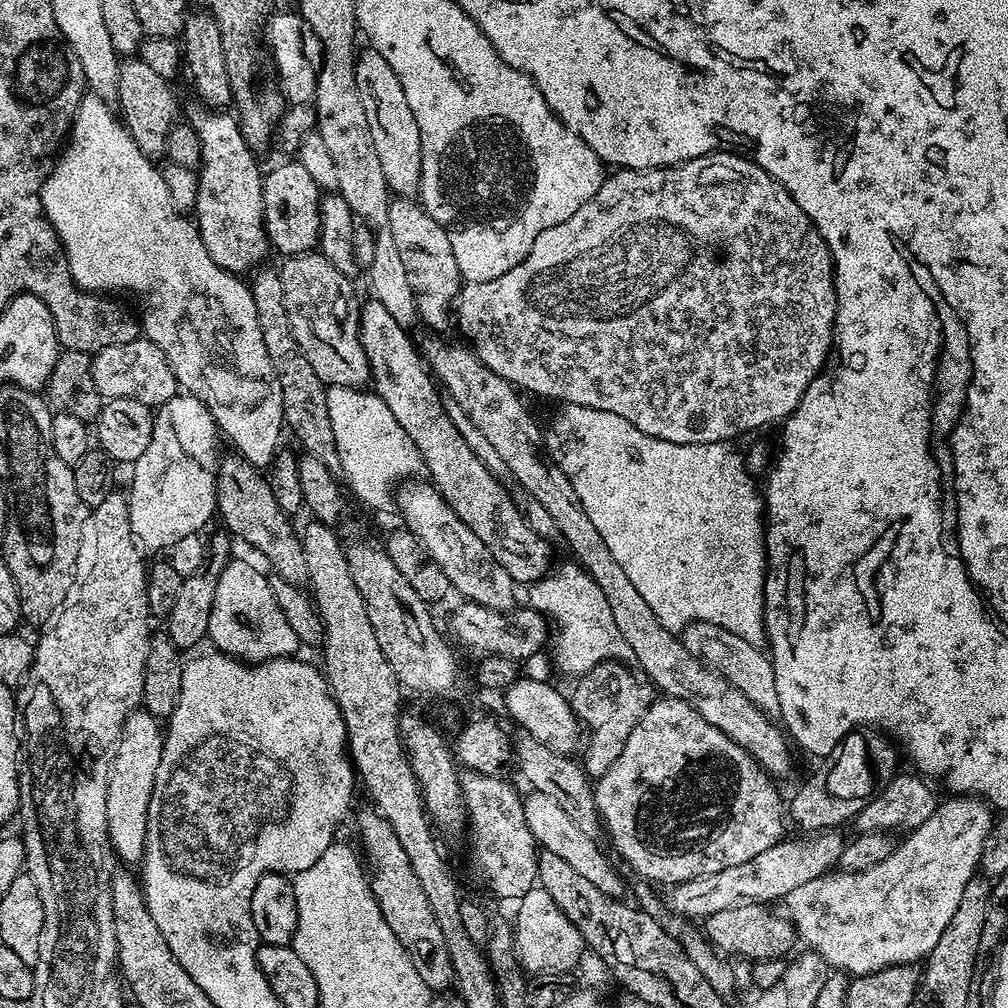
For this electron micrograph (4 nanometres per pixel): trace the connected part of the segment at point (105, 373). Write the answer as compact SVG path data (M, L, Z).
M146 338L106 346L106 350L92 356L94 386L98 386L101 396L108 400L134 398L149 406L165 404L178 394L176 375L162 350Z

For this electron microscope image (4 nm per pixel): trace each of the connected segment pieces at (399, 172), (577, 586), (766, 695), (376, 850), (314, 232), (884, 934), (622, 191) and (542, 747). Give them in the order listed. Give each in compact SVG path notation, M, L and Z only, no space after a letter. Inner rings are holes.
M368 46L356 58L356 85L362 98L362 107L366 110L366 122L370 125L370 142L374 142L374 151L378 153L378 162L382 166L383 176L386 177L389 193L396 198L415 197L420 191L422 134L418 130L418 122L414 122L414 110L410 110L410 102L406 102L406 90L402 90L398 74L394 74L390 62L386 62L386 58L378 54L378 50Z
M569 563L564 568L555 569L542 579L533 581L527 589L529 607L553 622L555 664L566 674L581 676L601 663L629 663L632 651L622 641L610 605L600 586L581 565Z
M701 620L685 624L678 639L687 652L694 654L694 658L701 660L707 668L714 669L721 678L728 680L755 708L768 714L777 711L778 694L774 686L772 661L757 645L746 642L746 638L730 634L725 628Z
M365 806L356 816L356 828L360 831L362 856L368 859L370 869L370 887L378 906L382 910L382 918L390 930L394 930L394 938L402 942L406 954L412 963L412 970L433 990L448 990L453 987L456 975L450 962L450 950L446 946L446 938L442 938L442 926L438 926L438 918L434 918L434 910L430 910L430 901L426 898L426 890L414 875L414 866L410 866L410 858L406 850L398 842L398 834L371 806Z
M292 158L289 164L280 164L272 173L267 173L264 176L264 189L262 190L262 202L264 203L264 229L268 235L268 243L273 249L276 248L281 252L281 257L287 258L289 256L298 256L301 252L311 252L317 247L319 238L320 238L320 202L322 199L322 191L318 185L315 184L314 180L310 178L309 171L306 170L306 167L300 164L299 159Z
M970 794L947 798L937 805L934 814L922 826L895 845L886 860L858 873L829 871L784 897L785 915L794 925L799 941L819 955L827 967L852 976L864 976L891 965L917 963L938 944L942 931L958 910L965 886L977 873L982 846L994 823L993 811L983 799Z
M713 150L707 152L705 156L699 156L694 160L687 160L685 164L670 168L622 168L612 173L605 179L603 186L566 222L558 222L558 226L550 226L534 238L534 246L530 246L530 254L514 270L506 270L502 278L490 278L490 282L465 283L461 287L459 296L454 301L454 324L460 327L460 332L465 336L467 343L483 364L494 374L498 374L506 382L510 382L521 393L533 392L536 396L549 396L552 400L564 400L565 405L577 404L579 408L593 408L594 410L606 410L610 414L618 414L630 422L630 426L638 426L642 434L650 434L654 438L662 438L666 442L678 442L679 444L713 444L714 442L732 442L735 436L740 436L743 432L752 432L755 428L764 428L767 424L783 422L792 415L806 386L814 382L814 378L828 363L829 355L832 351L832 323L836 320L836 285L834 283L834 269L832 267L832 256L828 253L828 247L824 245L824 239L813 228L810 218L794 202L794 198L783 188L779 182L762 166L758 166L755 159L744 156L735 156L732 152L719 152ZM712 248L716 248L718 256L712 257Z
M520 734L517 740L515 737L514 768L516 764L517 770L524 775L525 782L529 784L527 787L533 792L541 792L549 798L554 798L554 802L558 802L558 806L562 806L562 810L570 814L570 822L574 822L578 830L582 830L582 834L595 837L600 815L596 809L594 784L583 767L574 761L572 756L563 756L550 750L550 746L538 742L538 738L527 734Z

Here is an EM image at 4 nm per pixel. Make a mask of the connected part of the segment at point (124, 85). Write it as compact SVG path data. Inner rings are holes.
M128 58L120 65L118 74L118 94L115 101L120 104L118 116L134 142L138 142L138 150L146 154L149 160L156 162L163 157L166 146L166 134L170 134L173 124L177 123L176 96L172 93L173 85L162 74L150 70L146 62L139 58Z

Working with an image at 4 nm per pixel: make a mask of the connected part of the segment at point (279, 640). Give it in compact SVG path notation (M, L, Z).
M236 558L229 559L218 578L207 639L210 644L212 640L211 647L215 651L249 664L262 664L280 656L291 657L295 653L292 651L301 647L298 634L294 634L290 622L286 622L278 598L274 598L271 579L264 577L254 565Z

